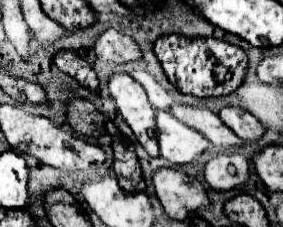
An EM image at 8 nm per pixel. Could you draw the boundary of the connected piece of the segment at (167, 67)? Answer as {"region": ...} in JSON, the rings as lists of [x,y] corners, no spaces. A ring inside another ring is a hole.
{"region":[[[169,33],[169,35],[161,35],[155,41],[153,51],[169,81],[181,93],[191,93],[195,97],[219,97],[235,91],[237,83],[241,81],[241,75],[245,75],[245,69],[247,69],[245,51],[237,45],[231,45],[215,37],[191,39],[185,35]]]}

